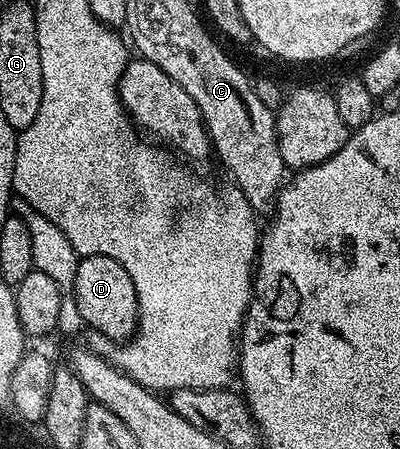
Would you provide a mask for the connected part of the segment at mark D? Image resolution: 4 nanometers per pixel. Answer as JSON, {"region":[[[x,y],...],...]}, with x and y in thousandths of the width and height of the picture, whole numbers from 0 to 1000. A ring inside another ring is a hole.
{"region":[[[273,568],[195,575],[185,666],[200,710],[220,724],[215,731],[263,746],[273,759],[315,762],[348,722],[343,648],[333,639],[333,621],[323,621],[323,604],[313,604],[293,577],[273,577]]]}

